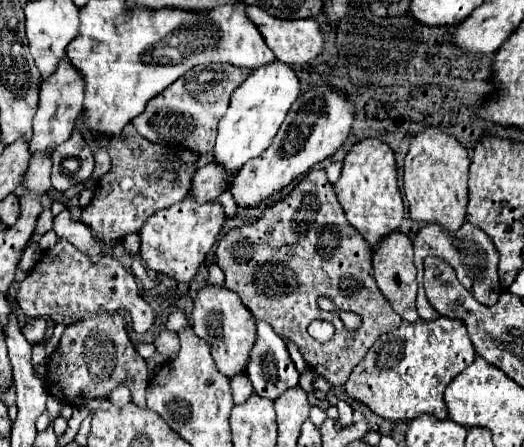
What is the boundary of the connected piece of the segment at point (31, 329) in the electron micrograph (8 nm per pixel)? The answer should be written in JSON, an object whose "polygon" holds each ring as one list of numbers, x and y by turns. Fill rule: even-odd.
{"polygon":[[30,319,30,321,22,327,21,331,31,345,36,345,36,343,42,341,46,327,48,327,48,325,46,325,46,319]]}

